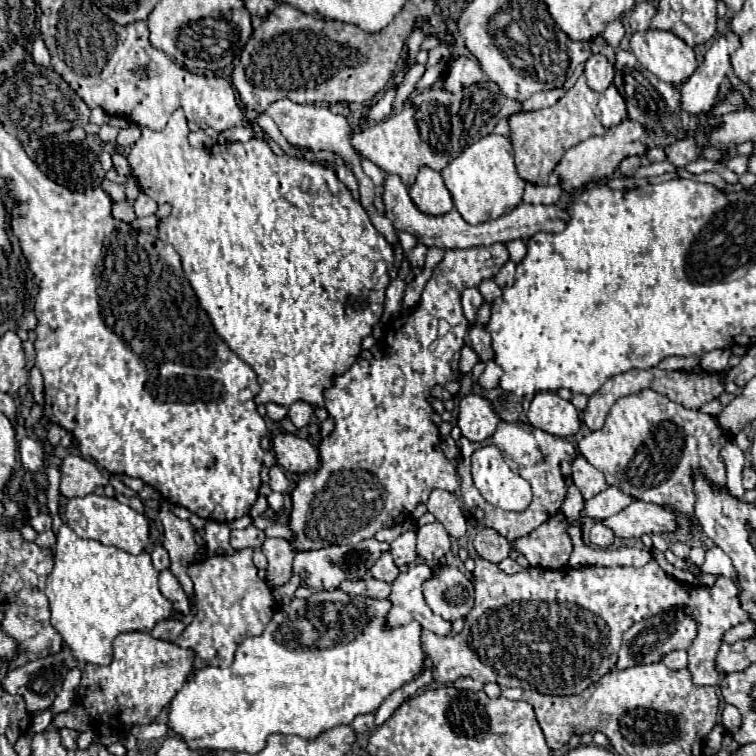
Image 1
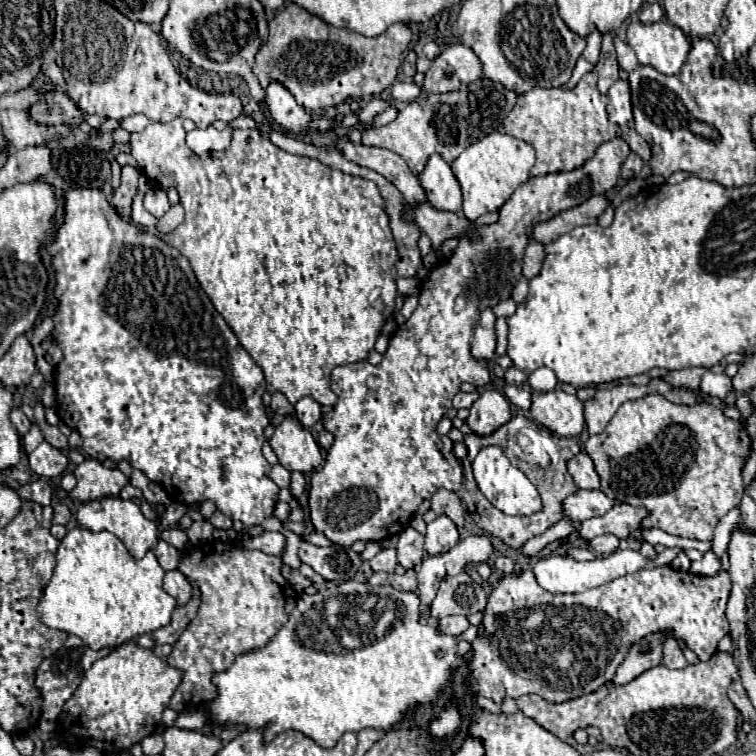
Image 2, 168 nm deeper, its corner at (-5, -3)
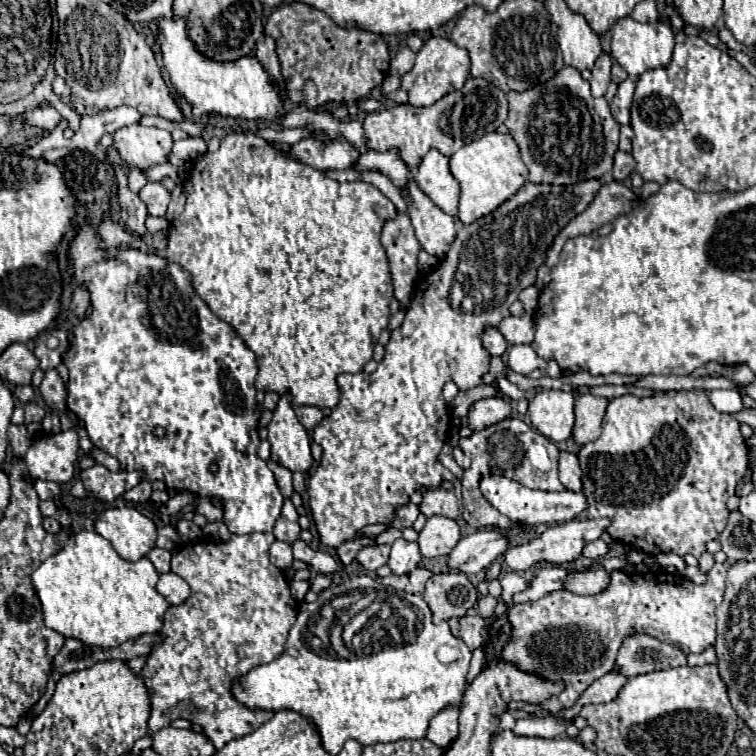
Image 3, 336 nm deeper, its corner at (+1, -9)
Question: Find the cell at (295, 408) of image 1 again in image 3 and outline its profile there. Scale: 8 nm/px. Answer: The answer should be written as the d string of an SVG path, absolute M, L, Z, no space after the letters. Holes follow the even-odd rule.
M295 406L295 414L307 430L315 428L323 418L323 412L317 406Z

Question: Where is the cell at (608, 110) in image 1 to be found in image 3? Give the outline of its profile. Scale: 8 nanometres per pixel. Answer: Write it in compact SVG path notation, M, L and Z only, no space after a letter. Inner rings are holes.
M627 78L619 84L619 90L611 102L611 112L619 124L629 124L629 108L633 102L633 92L637 86L637 78Z

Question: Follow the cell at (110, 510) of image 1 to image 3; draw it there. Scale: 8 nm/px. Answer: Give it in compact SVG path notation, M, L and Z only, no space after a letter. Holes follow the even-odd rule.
M121 506L121 508L109 508L103 510L95 522L95 530L107 538L113 548L117 550L117 554L127 560L127 562L137 562L139 558L147 556L149 550L155 546L155 538L157 538L157 526L151 518L147 518L145 514L141 514L139 510L131 508L131 506Z

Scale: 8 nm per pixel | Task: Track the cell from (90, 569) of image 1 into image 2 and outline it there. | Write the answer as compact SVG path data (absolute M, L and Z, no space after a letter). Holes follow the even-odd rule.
M73 528L65 534L57 550L57 566L51 582L45 586L43 598L37 606L39 618L49 628L63 630L81 638L91 650L117 648L127 640L135 640L141 634L155 632L171 622L171 612L175 610L175 598L163 590L163 568L159 566L155 554L149 550L143 560L135 560L123 542L109 532L89 532L85 528Z

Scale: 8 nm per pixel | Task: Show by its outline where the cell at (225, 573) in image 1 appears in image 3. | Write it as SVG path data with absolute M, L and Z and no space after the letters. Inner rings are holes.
M257 532L247 536L231 534L225 542L197 542L183 546L173 554L171 572L183 580L191 580L191 596L183 604L167 608L163 616L163 628L159 630L165 640L153 648L153 652L149 652L147 662L139 674L151 694L151 732L169 726L177 718L187 718L203 726L203 732L211 738L215 748L221 750L227 742L251 734L275 714L245 708L245 704L237 702L237 698L231 694L233 680L251 668L273 662L277 656L281 656L287 634L297 618L297 606L293 604L295 598L289 592L287 578L269 560L269 548L273 542L275 536L271 532ZM181 638L187 640L187 648L183 652L175 652L173 646ZM167 708L173 708L173 712L165 714Z

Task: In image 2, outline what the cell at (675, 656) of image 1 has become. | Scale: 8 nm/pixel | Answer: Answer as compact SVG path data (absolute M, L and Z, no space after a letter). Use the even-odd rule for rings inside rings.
M669 638L663 646L663 664L675 670L681 670L687 666L687 660L679 648L679 642L675 642L675 638Z

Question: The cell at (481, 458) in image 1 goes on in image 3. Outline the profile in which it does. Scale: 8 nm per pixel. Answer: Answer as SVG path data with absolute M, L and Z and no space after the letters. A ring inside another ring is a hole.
M489 476L485 480L481 480L481 492L485 494L485 498L501 512L505 514L509 520L513 522L521 522L521 524L561 524L561 522L569 522L573 520L579 512L583 512L587 508L587 500L583 494L577 492L541 492L541 490L531 490L521 486L515 480L507 480L503 476Z

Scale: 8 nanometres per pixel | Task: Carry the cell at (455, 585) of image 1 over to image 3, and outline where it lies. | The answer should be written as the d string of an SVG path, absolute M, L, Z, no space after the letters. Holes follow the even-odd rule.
M441 572L441 574L433 574L427 580L423 598L425 598L425 602L429 604L429 608L433 612L433 622L441 622L441 620L449 620L453 616L465 616L465 612L477 600L477 590L463 572Z

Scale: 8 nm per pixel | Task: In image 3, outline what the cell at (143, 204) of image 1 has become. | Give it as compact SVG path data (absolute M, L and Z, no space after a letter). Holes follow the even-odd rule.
M147 182L141 188L139 196L147 204L147 210L149 210L151 216L165 216L171 194L165 190L165 186L161 182Z

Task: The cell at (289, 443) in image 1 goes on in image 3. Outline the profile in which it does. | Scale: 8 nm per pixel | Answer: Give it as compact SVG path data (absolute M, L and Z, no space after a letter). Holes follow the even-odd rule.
M289 394L281 396L277 402L267 430L271 442L271 460L283 464L291 472L307 472L311 468L313 458L309 450L309 436L293 412Z

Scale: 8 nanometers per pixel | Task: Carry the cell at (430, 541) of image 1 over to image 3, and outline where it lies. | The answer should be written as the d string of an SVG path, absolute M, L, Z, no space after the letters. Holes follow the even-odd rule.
M431 516L425 528L419 532L419 548L425 558L449 554L459 540L461 540L459 524L445 516Z

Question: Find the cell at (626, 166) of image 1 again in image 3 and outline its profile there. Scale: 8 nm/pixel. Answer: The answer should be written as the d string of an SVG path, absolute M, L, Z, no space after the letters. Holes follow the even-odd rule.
M619 150L619 152L615 154L613 178L619 180L619 182L623 182L623 180L629 178L629 174L633 172L633 168L635 168L635 160L633 160L633 156L631 156L629 152L621 152L621 150Z

